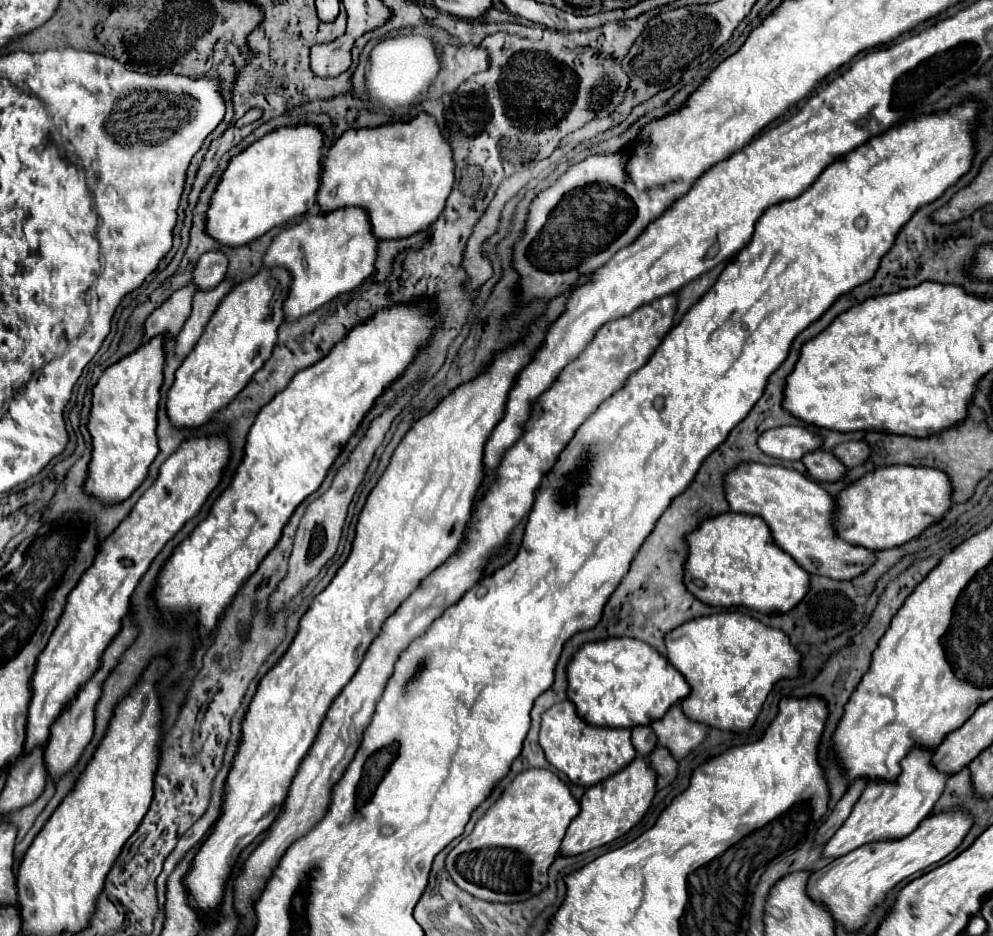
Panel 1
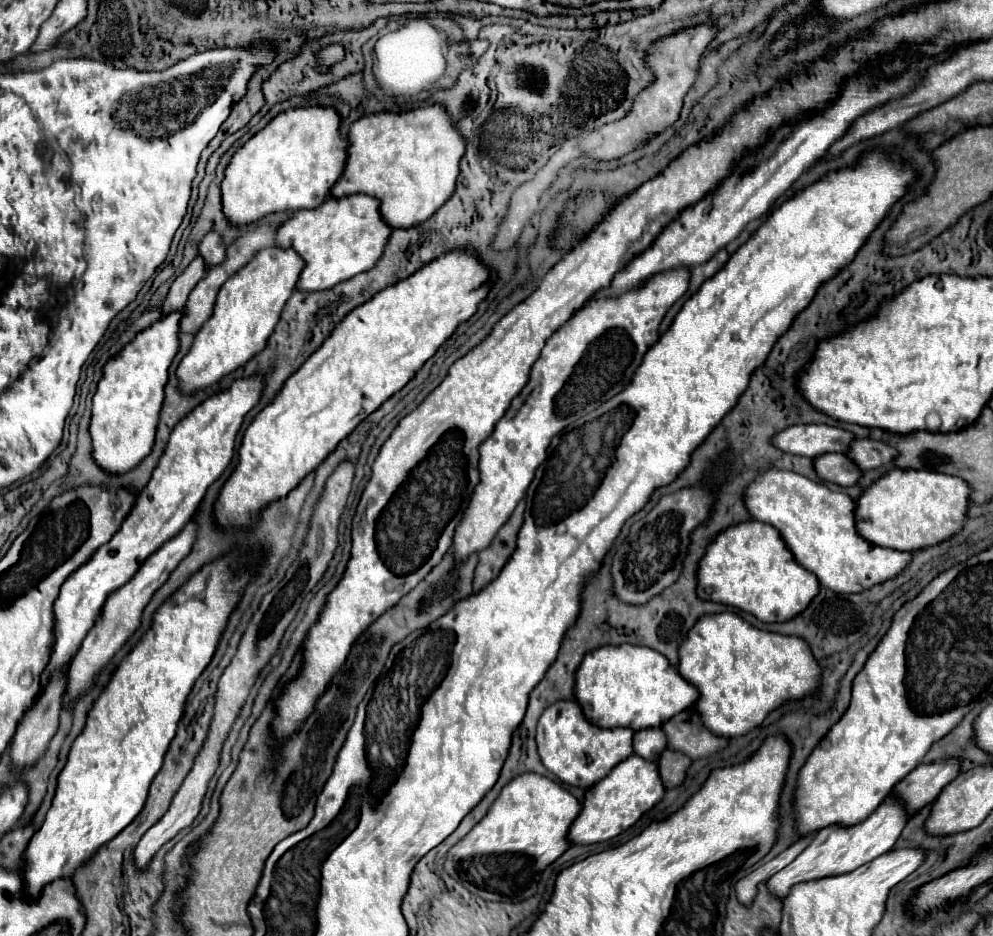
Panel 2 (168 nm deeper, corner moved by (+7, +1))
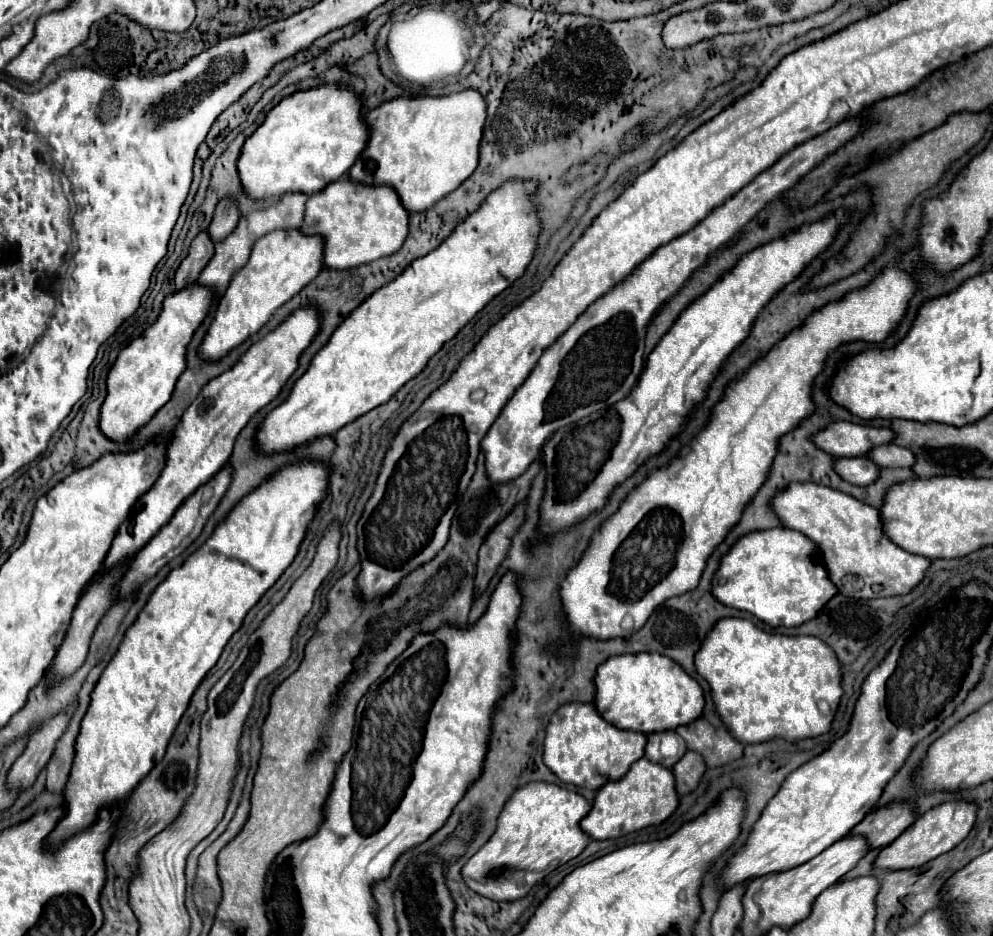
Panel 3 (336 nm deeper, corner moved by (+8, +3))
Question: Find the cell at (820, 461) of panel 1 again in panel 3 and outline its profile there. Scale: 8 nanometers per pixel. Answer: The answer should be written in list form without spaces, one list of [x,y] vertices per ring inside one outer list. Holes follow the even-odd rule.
[[[865,456],[835,458],[833,468],[843,480],[857,484],[857,486],[869,486],[879,476],[879,468]]]

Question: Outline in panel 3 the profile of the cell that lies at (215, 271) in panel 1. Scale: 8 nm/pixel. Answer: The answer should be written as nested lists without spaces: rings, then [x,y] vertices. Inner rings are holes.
[[[223,198],[217,204],[217,210],[215,210],[215,216],[213,216],[211,226],[207,228],[209,238],[213,242],[223,240],[225,236],[229,236],[229,232],[233,232],[233,228],[237,226],[237,222],[239,222],[239,212],[237,212],[235,202],[231,202],[229,198]]]

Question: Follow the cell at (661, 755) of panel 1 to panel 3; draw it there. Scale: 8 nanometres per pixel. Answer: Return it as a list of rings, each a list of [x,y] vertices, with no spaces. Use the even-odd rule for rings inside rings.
[[[687,750],[683,754],[683,758],[671,768],[671,772],[675,776],[677,794],[689,794],[691,790],[695,790],[703,770],[705,770],[705,762],[701,760],[701,756],[697,752]]]

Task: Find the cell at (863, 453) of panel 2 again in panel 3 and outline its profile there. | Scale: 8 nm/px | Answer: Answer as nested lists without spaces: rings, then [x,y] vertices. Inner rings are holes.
[[[881,444],[873,448],[867,454],[869,460],[873,460],[879,468],[897,468],[897,466],[913,466],[913,454],[907,448],[895,446],[895,444]]]

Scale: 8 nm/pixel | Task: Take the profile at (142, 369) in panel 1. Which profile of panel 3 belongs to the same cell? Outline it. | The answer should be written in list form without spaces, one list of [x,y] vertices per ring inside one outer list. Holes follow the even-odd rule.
[[[193,284],[163,302],[163,310],[153,326],[149,326],[137,340],[125,346],[107,374],[107,396],[101,406],[99,430],[105,438],[117,444],[127,444],[139,428],[149,424],[155,412],[169,402],[179,374],[185,370],[185,346],[193,332],[207,316],[213,292]]]

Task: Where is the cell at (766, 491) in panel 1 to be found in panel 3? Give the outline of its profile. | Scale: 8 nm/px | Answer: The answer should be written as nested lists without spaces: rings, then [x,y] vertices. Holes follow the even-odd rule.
[[[793,482],[773,496],[771,508],[779,516],[781,526],[797,530],[817,544],[829,580],[843,596],[883,598],[907,594],[921,582],[929,568],[929,558],[905,552],[885,538],[877,508],[845,492],[813,482]]]

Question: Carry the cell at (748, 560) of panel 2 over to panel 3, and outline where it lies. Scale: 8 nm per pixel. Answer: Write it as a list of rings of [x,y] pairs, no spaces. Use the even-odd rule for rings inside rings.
[[[789,528],[757,530],[739,538],[721,558],[711,584],[713,596],[725,606],[751,612],[769,626],[785,628],[811,620],[817,608],[837,592],[827,580],[827,570],[817,546]]]

